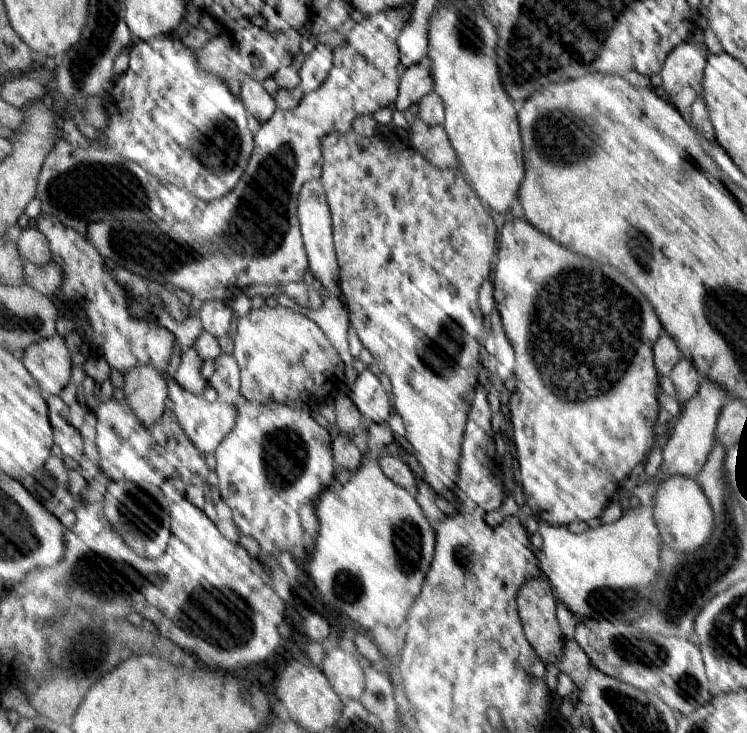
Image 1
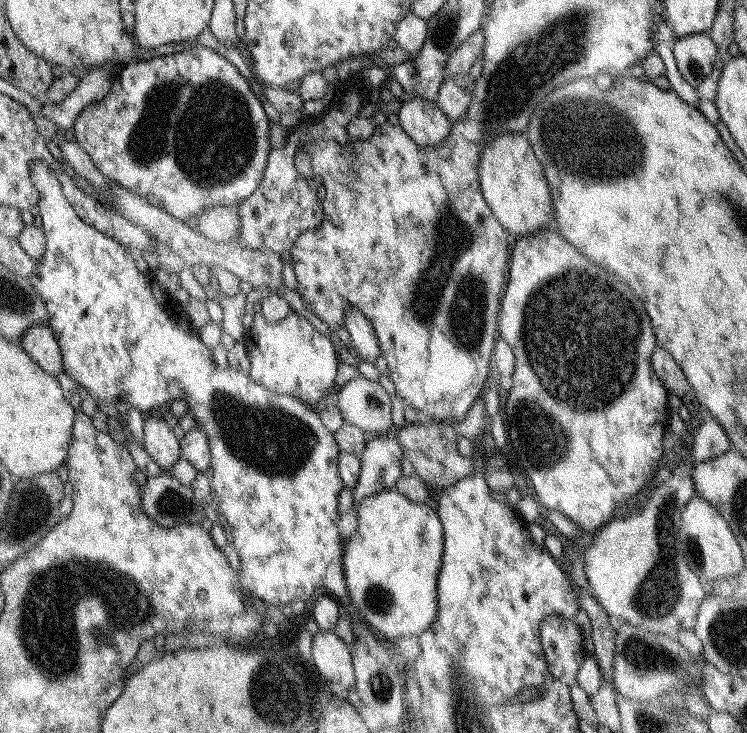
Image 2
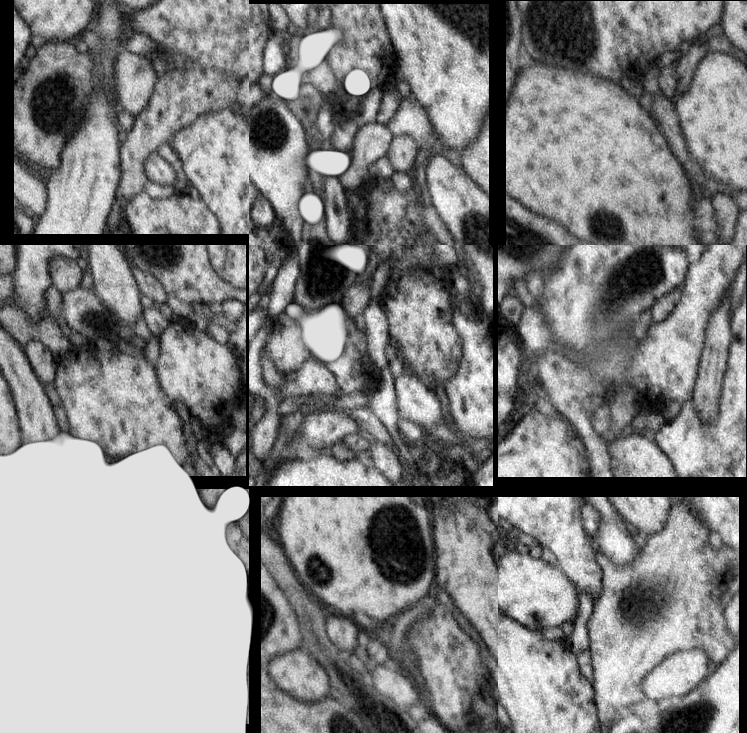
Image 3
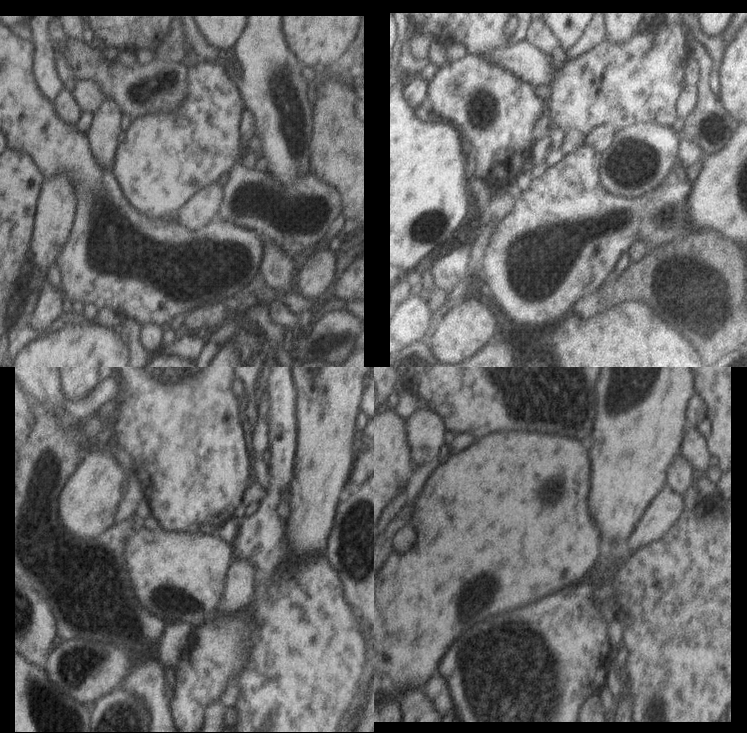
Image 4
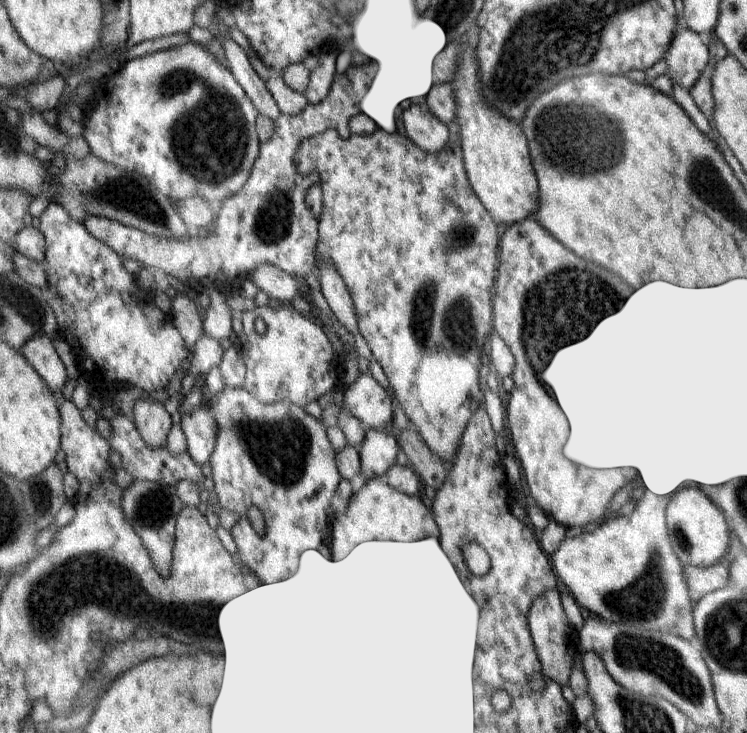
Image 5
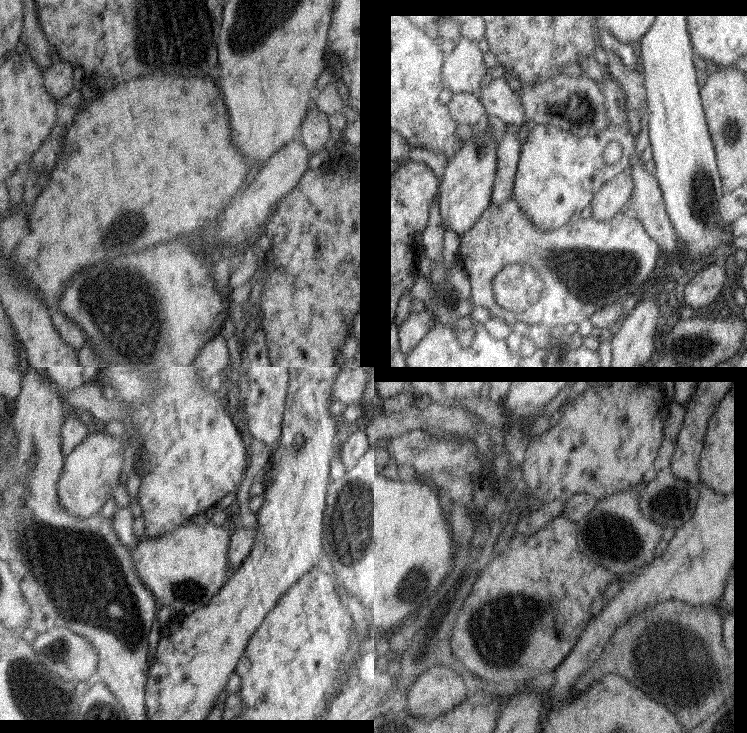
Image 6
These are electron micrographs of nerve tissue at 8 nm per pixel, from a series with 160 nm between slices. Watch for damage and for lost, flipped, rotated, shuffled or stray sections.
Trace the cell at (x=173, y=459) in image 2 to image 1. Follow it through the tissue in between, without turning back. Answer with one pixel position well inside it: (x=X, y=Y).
(x=146, y=393)

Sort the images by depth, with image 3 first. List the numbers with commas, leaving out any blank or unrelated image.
3, 6, 4, 1, 5, 2

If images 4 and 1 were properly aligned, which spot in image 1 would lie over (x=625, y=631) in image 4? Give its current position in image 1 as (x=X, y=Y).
(x=478, y=276)

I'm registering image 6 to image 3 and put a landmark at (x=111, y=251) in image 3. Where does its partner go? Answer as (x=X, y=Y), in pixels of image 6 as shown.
(x=648, y=279)

